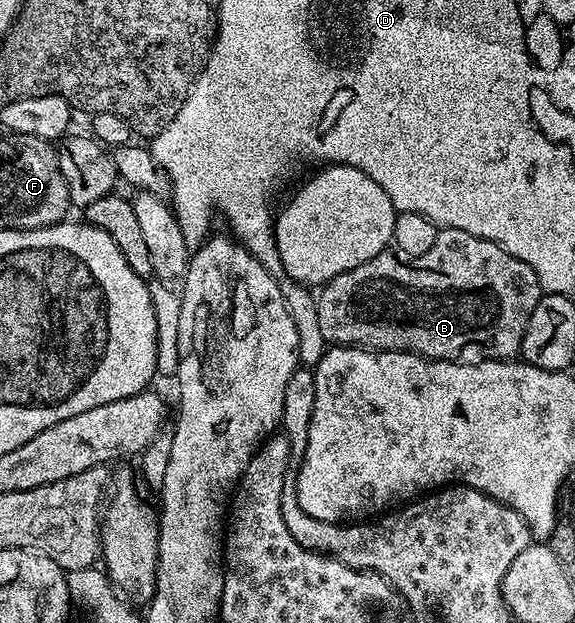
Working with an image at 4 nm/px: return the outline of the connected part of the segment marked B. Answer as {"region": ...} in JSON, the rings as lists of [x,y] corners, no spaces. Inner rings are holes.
{"region":[[[444,227],[439,230],[436,242],[432,244],[432,249],[428,249],[428,253],[424,253],[424,257],[410,259],[407,255],[395,253],[390,249],[381,251],[376,257],[372,257],[372,261],[368,261],[364,265],[356,265],[356,269],[348,269],[348,273],[340,273],[335,279],[328,280],[317,292],[316,302],[318,304],[320,333],[324,333],[327,344],[330,345],[368,347],[375,351],[411,351],[414,355],[423,355],[425,359],[458,361],[463,357],[481,356],[483,359],[510,361],[522,350],[524,329],[528,329],[528,317],[532,317],[532,309],[536,309],[536,305],[542,300],[543,294],[542,286],[532,269],[532,265],[512,257],[499,243],[481,239],[472,233],[464,233],[460,229]]]}

